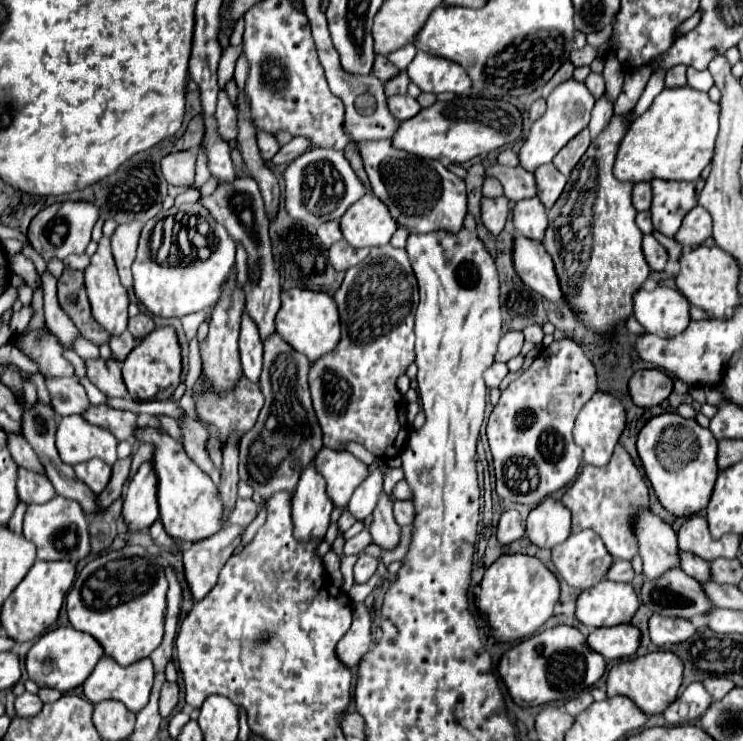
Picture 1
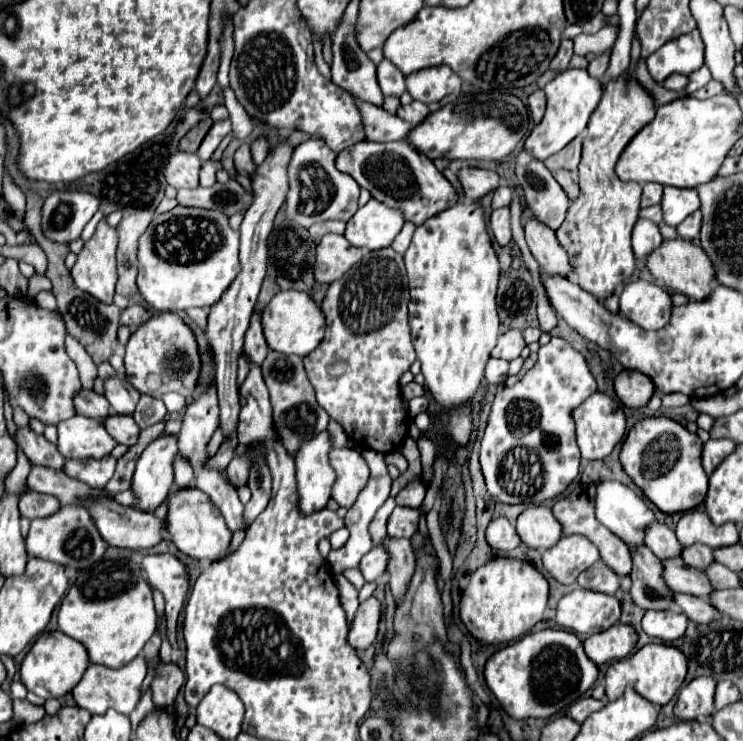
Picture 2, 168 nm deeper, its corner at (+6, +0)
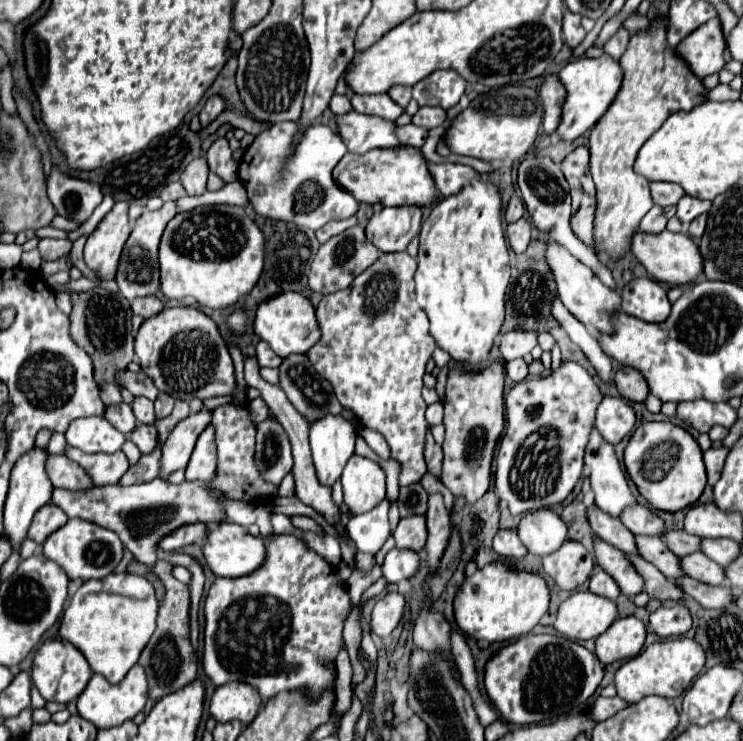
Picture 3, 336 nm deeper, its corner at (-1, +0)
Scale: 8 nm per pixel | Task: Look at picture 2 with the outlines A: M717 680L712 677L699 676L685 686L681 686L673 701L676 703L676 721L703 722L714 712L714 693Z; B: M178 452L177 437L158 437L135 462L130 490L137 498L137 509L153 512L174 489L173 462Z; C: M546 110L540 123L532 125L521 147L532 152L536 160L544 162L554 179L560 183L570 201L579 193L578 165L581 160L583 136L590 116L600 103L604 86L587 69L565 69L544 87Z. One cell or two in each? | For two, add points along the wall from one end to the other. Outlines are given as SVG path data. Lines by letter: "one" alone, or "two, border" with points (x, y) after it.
A: one
B: one
C: two, border (583, 134), (578, 134), (560, 150), (542, 161)

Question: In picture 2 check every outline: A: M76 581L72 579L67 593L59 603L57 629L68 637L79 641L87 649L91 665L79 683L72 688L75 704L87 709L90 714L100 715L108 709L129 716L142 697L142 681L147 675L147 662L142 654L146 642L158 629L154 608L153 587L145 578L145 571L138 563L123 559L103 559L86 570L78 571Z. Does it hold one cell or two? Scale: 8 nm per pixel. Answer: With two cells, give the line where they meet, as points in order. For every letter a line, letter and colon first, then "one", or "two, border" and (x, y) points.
A: two, border (141, 653), (119, 668), (111, 668), (94, 662), (91, 663)

